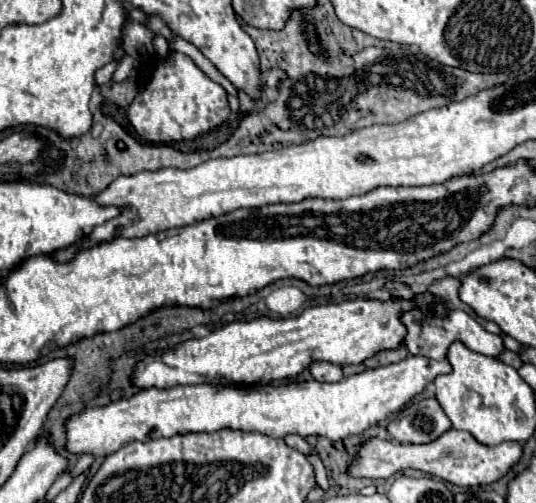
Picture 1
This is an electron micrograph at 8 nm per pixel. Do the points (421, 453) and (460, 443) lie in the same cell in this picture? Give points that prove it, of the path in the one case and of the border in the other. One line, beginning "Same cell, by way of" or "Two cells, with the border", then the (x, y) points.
Same cell, by way of (440, 448)

